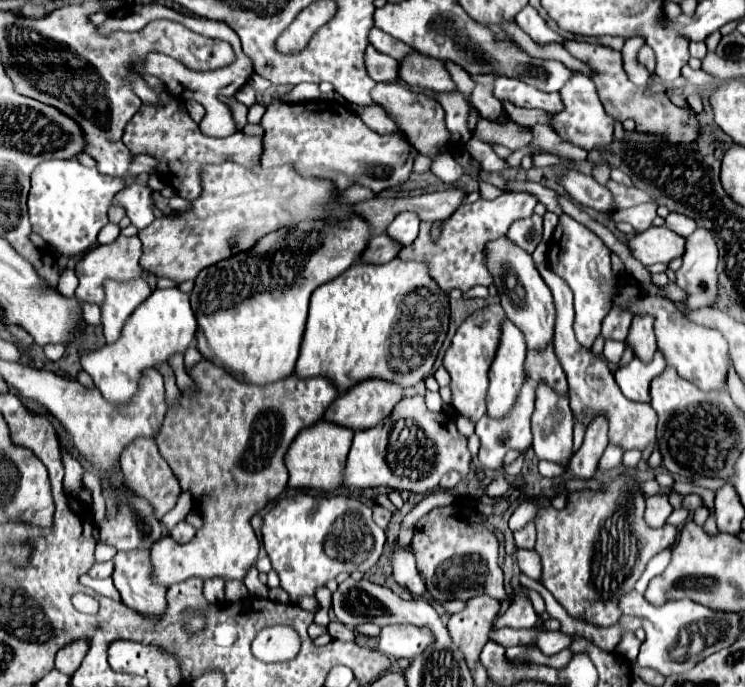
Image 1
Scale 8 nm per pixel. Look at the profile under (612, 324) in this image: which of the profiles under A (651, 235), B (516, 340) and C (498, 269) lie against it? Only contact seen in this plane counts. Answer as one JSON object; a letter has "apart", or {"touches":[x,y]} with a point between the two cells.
{"A":"apart","B":"apart","C":"apart"}

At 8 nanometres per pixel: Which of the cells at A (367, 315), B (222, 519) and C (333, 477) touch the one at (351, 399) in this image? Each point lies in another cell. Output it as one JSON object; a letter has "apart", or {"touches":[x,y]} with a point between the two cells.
{"A":{"touches":[375,377]},"B":{"touches":[330,404]},"C":{"touches":[339,424]}}

